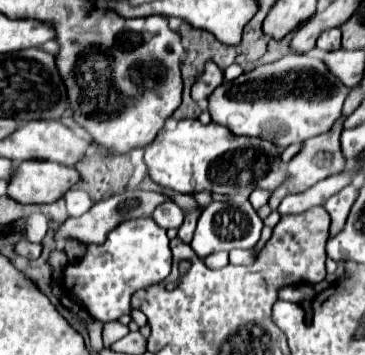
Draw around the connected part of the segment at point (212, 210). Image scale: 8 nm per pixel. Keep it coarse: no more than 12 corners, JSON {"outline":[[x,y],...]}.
{"outline":[[247,200],[203,208],[191,248],[199,258],[253,248],[263,220]]}

